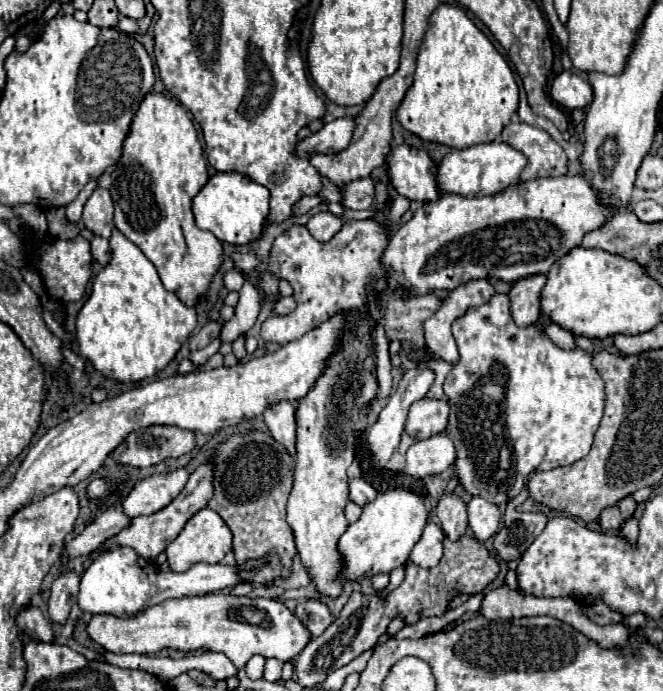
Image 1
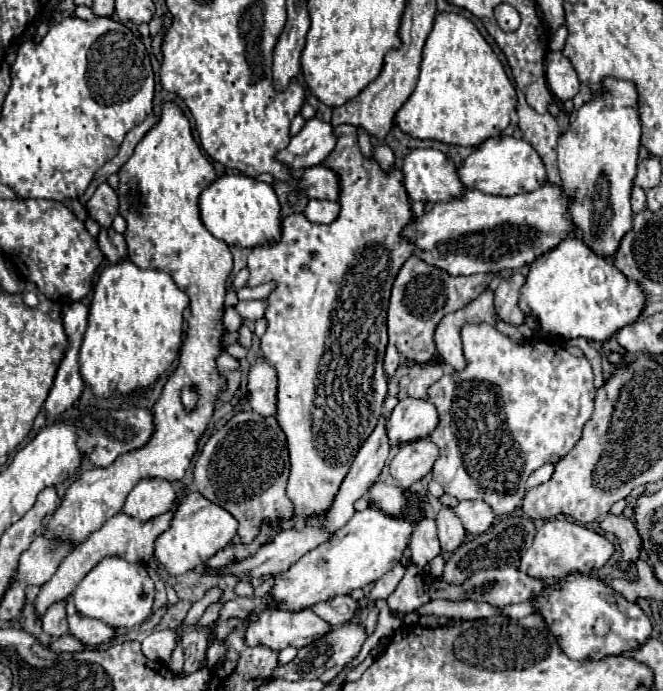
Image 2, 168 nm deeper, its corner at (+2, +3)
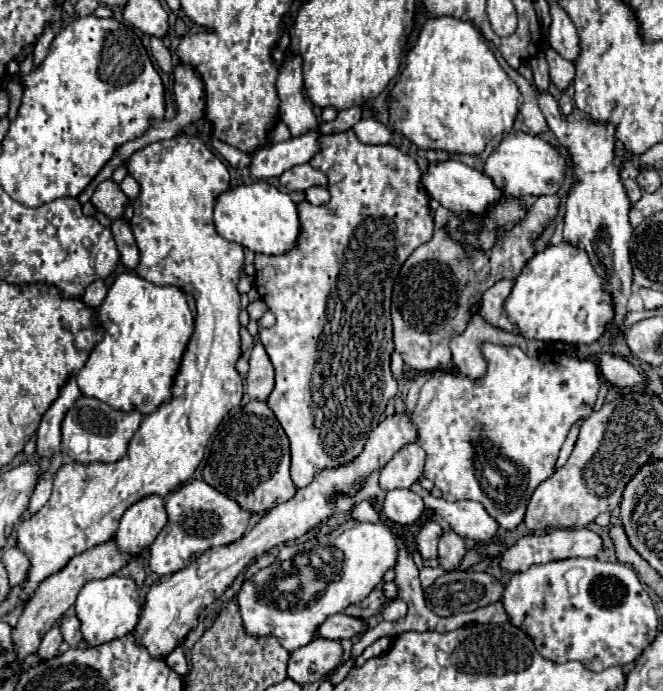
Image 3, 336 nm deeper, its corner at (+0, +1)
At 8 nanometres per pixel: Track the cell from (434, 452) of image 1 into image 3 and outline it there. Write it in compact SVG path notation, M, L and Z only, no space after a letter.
M408 443L404 445L380 471L380 487L384 491L406 489L422 477L426 453L420 445Z

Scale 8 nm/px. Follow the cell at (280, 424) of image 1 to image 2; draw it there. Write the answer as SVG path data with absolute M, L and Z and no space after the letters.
M258 359L248 373L248 401L256 413L264 417L276 415L278 375L266 359Z

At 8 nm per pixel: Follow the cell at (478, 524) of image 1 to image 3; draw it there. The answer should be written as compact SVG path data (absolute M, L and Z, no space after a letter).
M414 483L410 487L414 493L418 493L426 507L434 509L460 537L468 537L480 543L492 541L492 537L498 531L498 523L486 513L486 509L478 501L456 501L448 503L444 499L432 497L430 491L422 489L420 483Z

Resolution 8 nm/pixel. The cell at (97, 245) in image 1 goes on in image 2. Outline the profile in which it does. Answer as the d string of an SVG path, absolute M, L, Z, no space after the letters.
M112 227L110 229L100 229L98 247L102 249L102 253L106 255L106 259L110 263L118 263L118 261L122 261L126 257L126 241L124 241L124 235L116 233Z

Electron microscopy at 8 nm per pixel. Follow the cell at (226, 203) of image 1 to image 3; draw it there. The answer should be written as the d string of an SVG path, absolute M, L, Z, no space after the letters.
M266 181L240 185L222 193L214 209L214 223L224 239L240 243L242 247L264 255L284 255L292 251L302 229L296 203L288 193L278 191Z

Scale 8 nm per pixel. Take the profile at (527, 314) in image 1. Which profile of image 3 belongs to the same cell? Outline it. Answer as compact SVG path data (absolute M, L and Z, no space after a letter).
M502 279L500 283L494 283L482 297L482 305L480 305L480 315L484 315L484 319L488 319L488 323L492 323L494 327L500 327L504 331L514 331L516 327L510 323L506 311L504 311L504 299L510 295L514 281Z

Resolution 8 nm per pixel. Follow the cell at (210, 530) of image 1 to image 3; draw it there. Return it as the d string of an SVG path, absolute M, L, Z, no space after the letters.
M194 479L170 493L166 499L166 513L168 523L152 543L148 559L150 569L160 577L184 569L186 565L196 561L206 549L230 545L240 539L246 533L252 515L250 511L244 511L234 499L228 499L228 495L204 483L204 479Z

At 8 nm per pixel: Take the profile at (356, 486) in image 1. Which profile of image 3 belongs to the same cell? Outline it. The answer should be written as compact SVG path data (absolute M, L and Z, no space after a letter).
M394 489L394 491L388 491L386 495L386 501L384 501L384 515L394 521L394 523L400 523L400 525L408 525L408 523L414 523L422 517L424 513L424 501L420 495L412 493L410 489Z

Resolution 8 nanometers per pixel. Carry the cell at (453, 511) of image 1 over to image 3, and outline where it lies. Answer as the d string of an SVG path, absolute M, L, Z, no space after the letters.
M446 529L444 535L440 537L440 545L438 545L438 561L440 561L440 567L444 571L458 569L458 565L464 559L464 555L466 555L464 539L460 535L456 535L452 529Z

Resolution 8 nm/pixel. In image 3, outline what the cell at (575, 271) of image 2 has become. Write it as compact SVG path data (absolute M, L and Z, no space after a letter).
M570 243L550 245L544 251L536 253L520 271L520 275L514 281L514 287L504 301L504 309L508 313L508 319L518 327L518 333L526 339L538 339L538 341L562 341L570 345L590 345L594 343L604 331L606 321L612 319L614 309L610 303L610 297L602 289L602 279L594 273L590 259L584 251L572 247Z

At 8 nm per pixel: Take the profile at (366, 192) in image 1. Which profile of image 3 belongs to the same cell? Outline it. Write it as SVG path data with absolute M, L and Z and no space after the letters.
M296 165L288 171L284 171L280 177L278 177L280 185L290 189L290 191L306 191L308 187L312 185L326 185L328 179L322 171L314 169L312 165Z

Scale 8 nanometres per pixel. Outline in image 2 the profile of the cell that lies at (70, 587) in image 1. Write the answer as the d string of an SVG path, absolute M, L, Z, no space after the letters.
M58 601L48 607L48 611L42 617L42 627L50 635L66 635L68 625L66 625L66 601Z

